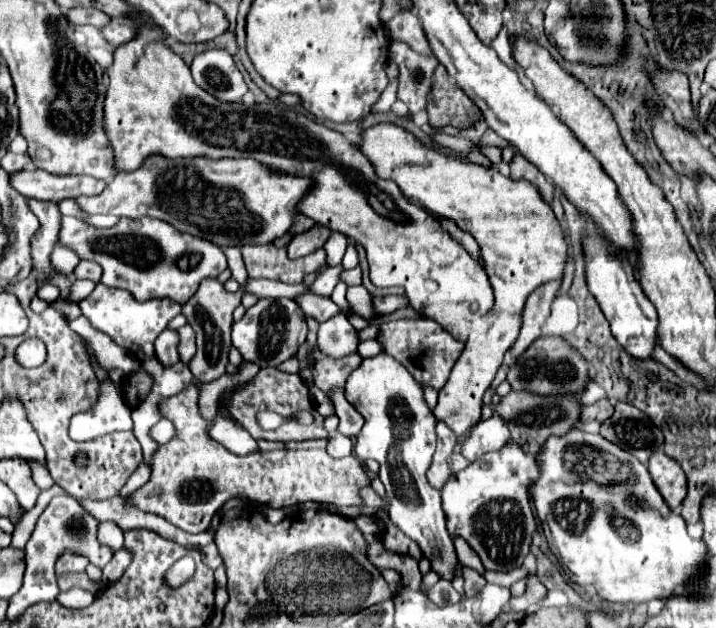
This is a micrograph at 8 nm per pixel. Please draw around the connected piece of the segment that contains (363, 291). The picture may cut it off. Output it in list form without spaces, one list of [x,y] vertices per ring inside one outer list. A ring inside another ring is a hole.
[[[364,286],[348,287],[346,298],[351,309],[366,319],[366,321],[372,321],[372,319],[380,317],[380,313],[373,307],[372,295]]]

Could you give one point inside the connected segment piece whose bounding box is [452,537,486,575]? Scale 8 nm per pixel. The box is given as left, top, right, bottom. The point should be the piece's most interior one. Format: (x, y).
(466, 556)

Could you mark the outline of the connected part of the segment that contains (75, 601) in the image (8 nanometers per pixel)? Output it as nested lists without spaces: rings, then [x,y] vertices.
[[[72,587],[58,593],[58,601],[64,607],[88,607],[94,601],[94,595],[82,587]]]

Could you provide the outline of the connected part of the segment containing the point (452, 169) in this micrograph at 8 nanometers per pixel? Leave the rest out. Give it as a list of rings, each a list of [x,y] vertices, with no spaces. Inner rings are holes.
[[[382,123],[376,127],[370,127],[362,133],[364,141],[360,145],[362,153],[372,161],[376,167],[378,177],[382,179],[392,179],[402,193],[408,199],[416,199],[420,205],[426,209],[440,213],[446,219],[452,219],[462,231],[470,233],[480,251],[482,251],[482,261],[486,267],[486,273],[490,277],[490,285],[494,289],[496,303],[490,313],[484,317],[478,317],[470,323],[470,335],[464,347],[464,353],[458,357],[456,365],[452,367],[450,379],[446,381],[444,389],[440,389],[438,403],[432,411],[436,419],[444,421],[458,437],[466,435],[472,431],[472,427],[480,421],[482,417],[482,395],[490,387],[498,367],[504,361],[504,353],[512,347],[512,343],[518,337],[520,331],[520,317],[522,317],[522,307],[526,303],[526,297],[540,285],[548,281],[560,281],[564,277],[564,267],[568,261],[568,247],[566,247],[566,237],[564,231],[554,217],[550,205],[540,197],[540,191],[528,183],[528,181],[514,181],[510,177],[504,177],[498,169],[484,169],[480,165],[466,165],[454,159],[446,159],[440,151],[424,147],[412,133],[390,125]]]

